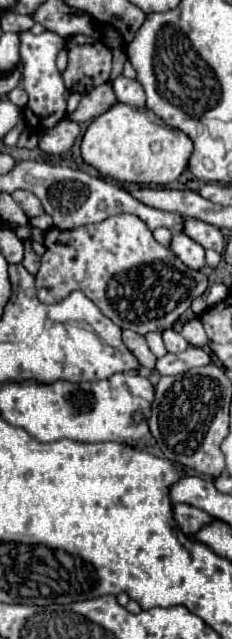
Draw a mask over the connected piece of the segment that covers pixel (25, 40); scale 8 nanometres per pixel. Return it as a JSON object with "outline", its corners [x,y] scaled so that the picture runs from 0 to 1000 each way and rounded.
{"outline":[[[198,47],[164,56],[147,56],[138,50],[86,50],[86,88],[103,97],[103,128],[95,138],[121,144],[121,163],[103,169],[103,188],[121,191],[121,197],[138,203],[164,200],[233,200],[276,182],[284,182],[284,138],[276,128],[259,122],[259,113],[241,106],[241,88],[259,81],[259,75],[276,75],[284,63],[241,56],[233,50]]]}

